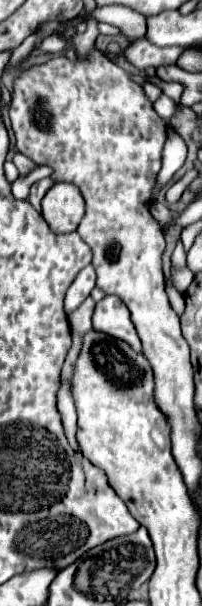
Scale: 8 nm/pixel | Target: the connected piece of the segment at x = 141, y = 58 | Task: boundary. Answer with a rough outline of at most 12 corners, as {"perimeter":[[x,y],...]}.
{"perimeter":[[147,38],[133,42],[125,56],[135,68],[175,64],[185,48],[157,48]]}

